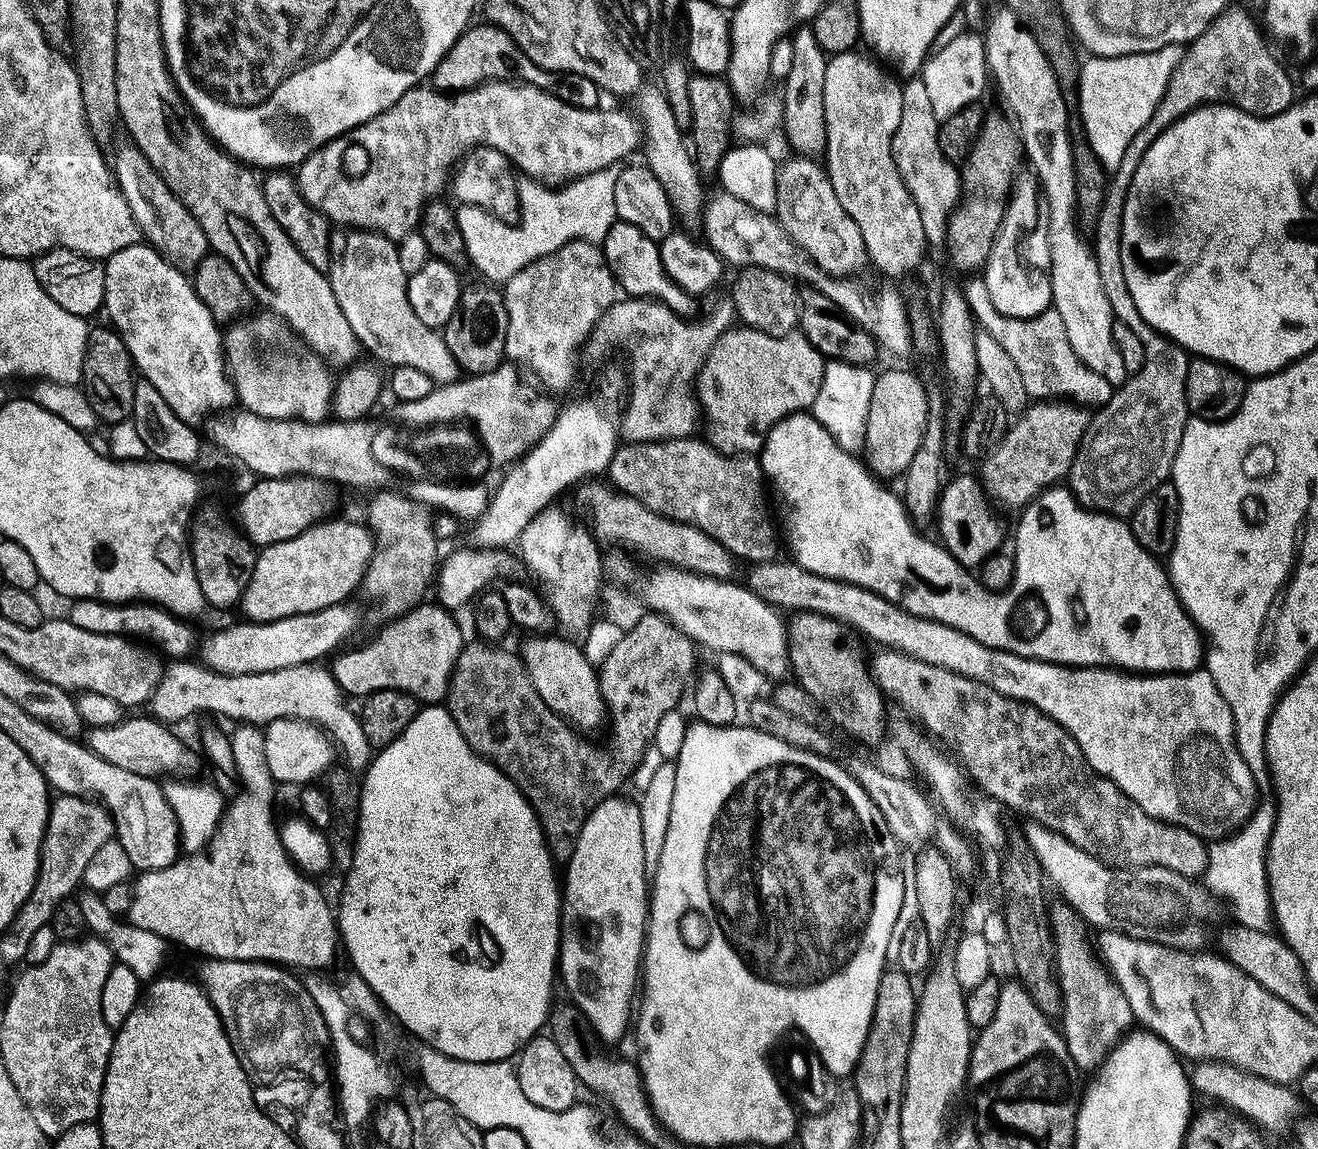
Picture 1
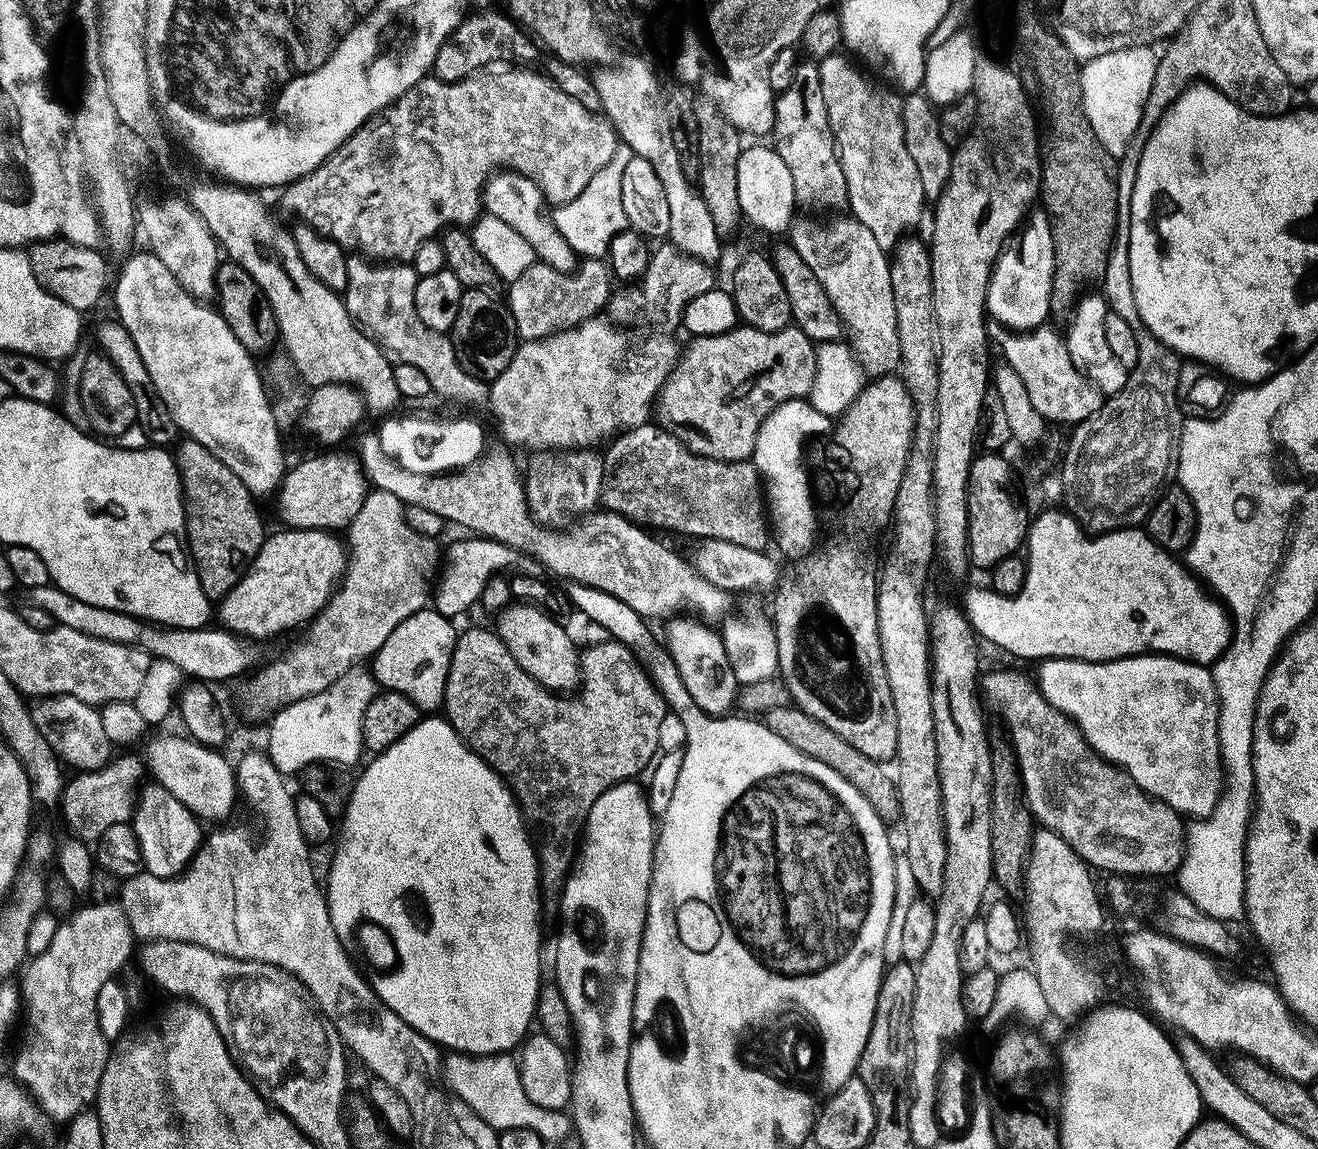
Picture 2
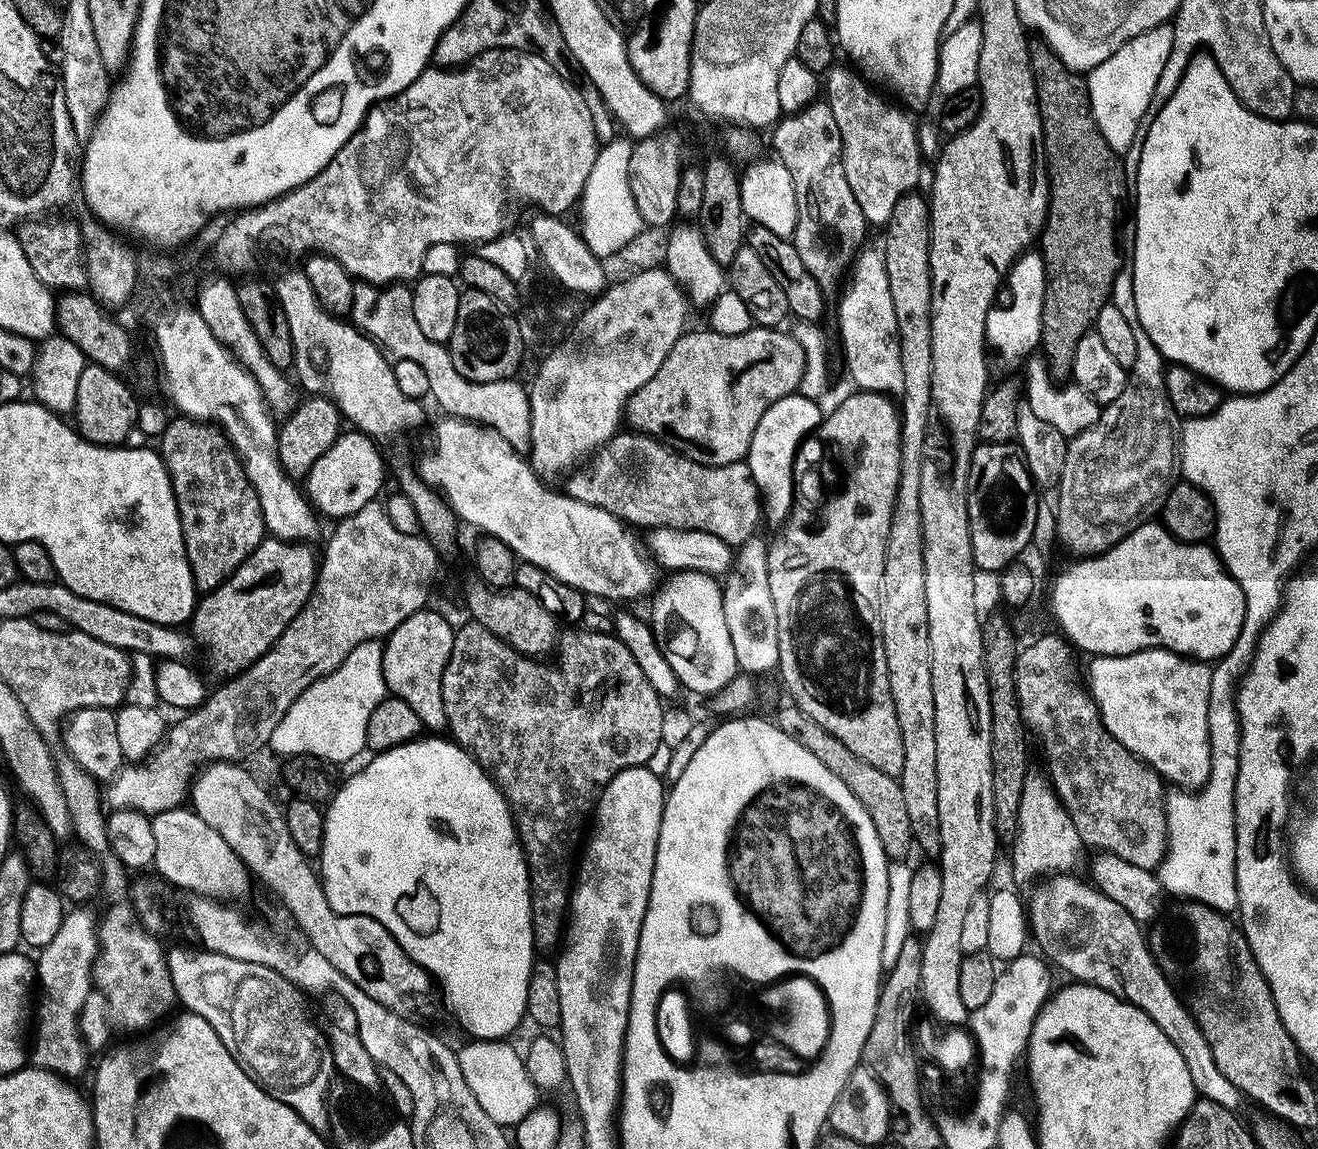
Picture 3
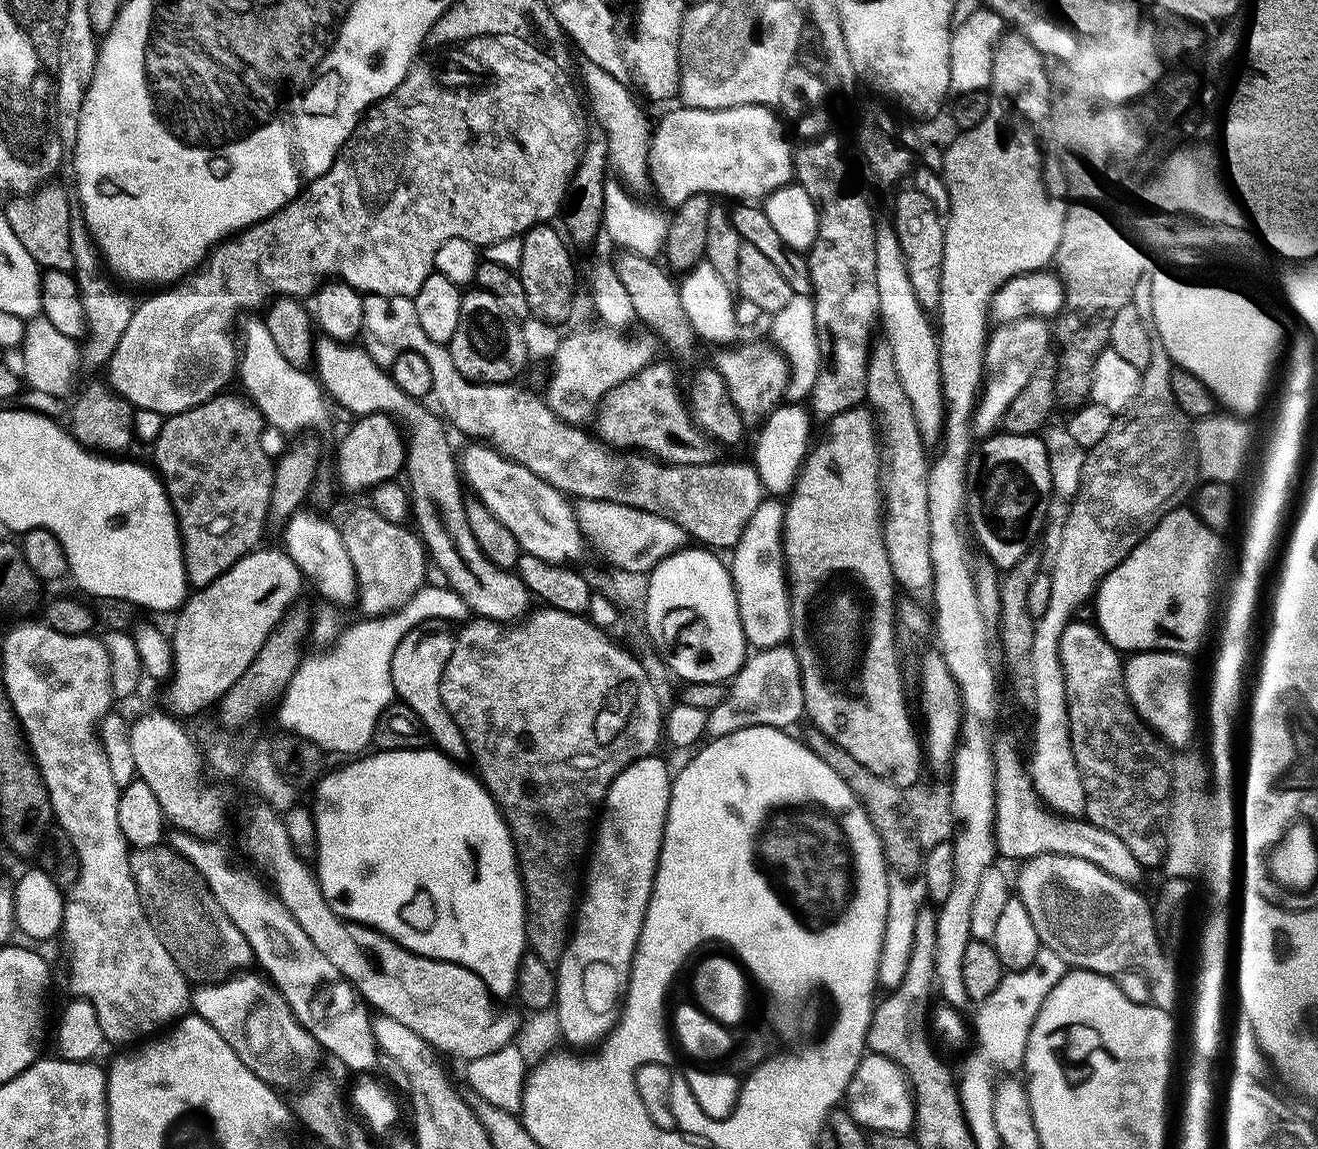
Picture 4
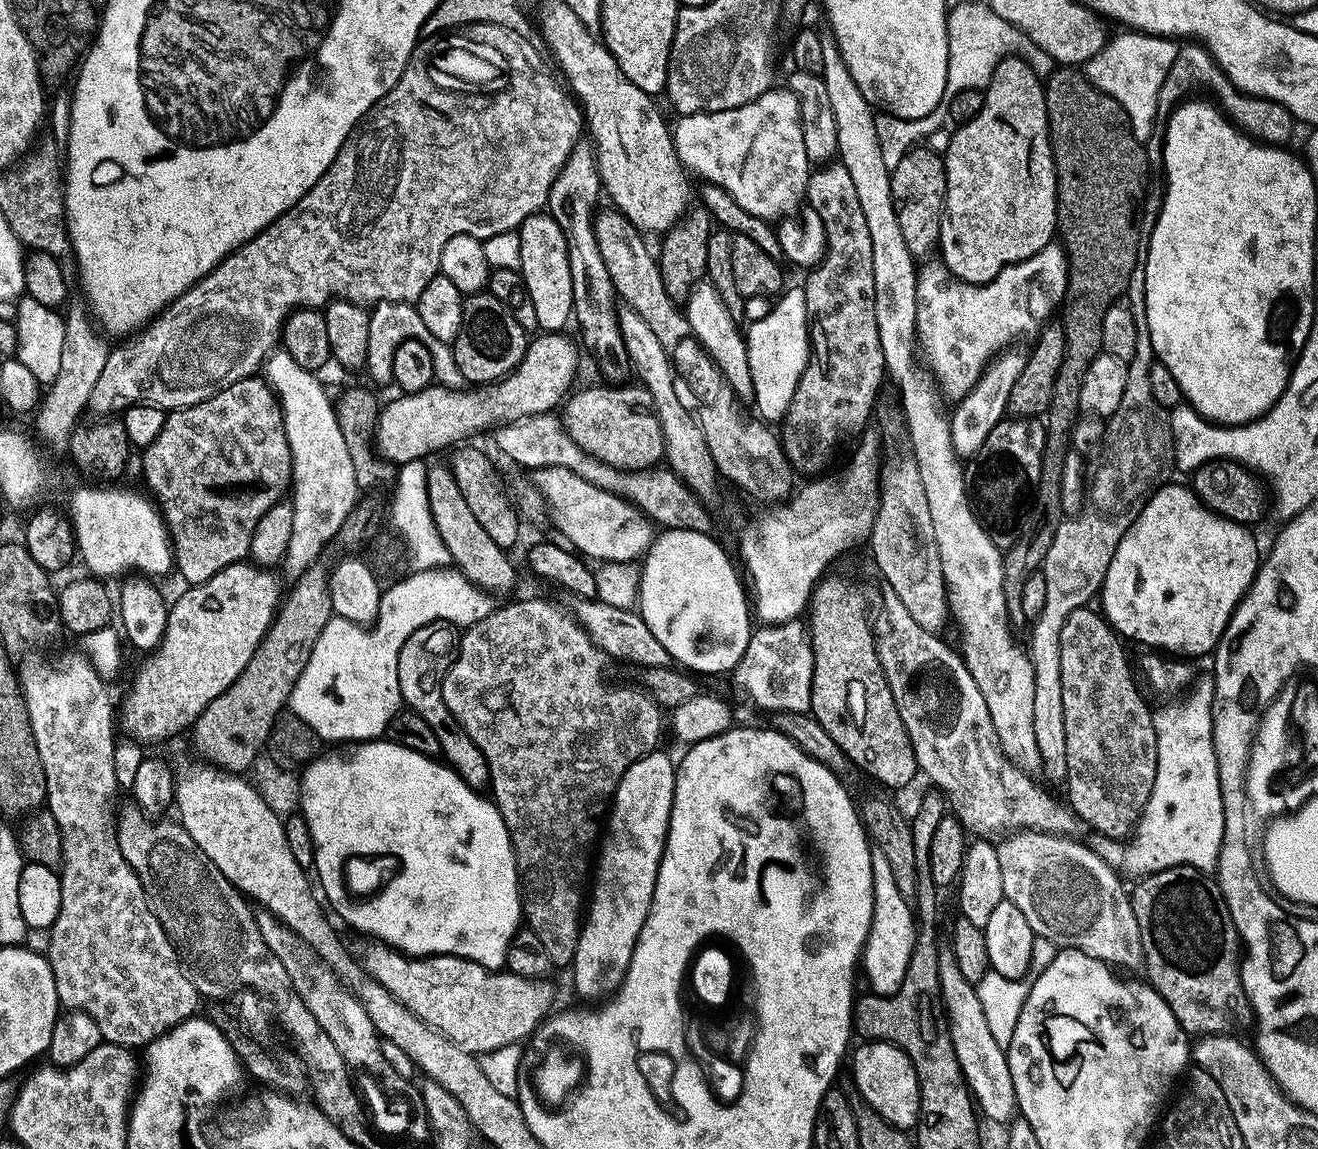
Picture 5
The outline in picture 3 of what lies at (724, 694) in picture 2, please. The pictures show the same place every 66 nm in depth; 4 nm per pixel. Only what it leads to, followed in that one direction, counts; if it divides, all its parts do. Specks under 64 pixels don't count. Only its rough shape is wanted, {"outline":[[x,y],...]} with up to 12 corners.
{"outline":[[678,572],[650,625],[687,691],[717,696],[741,671],[724,589]]}

